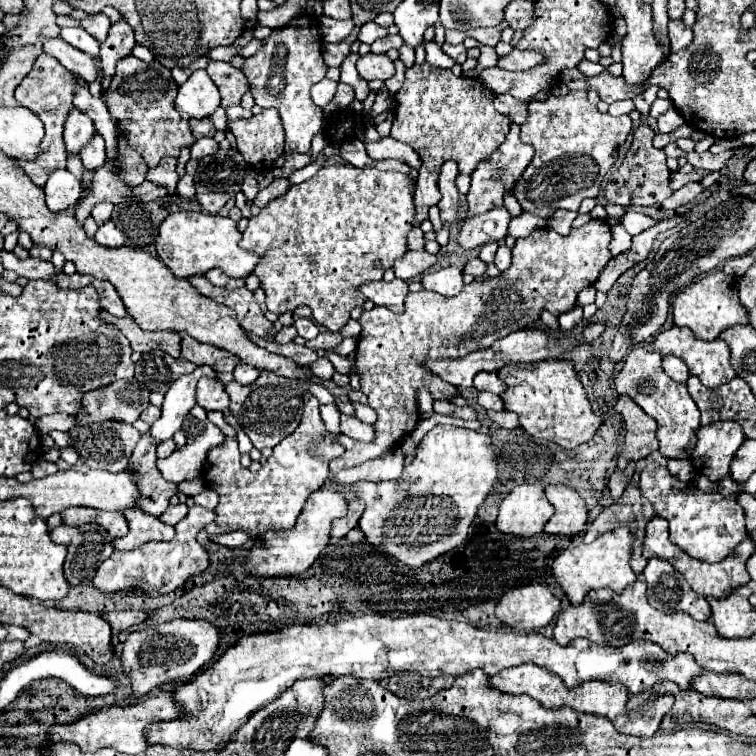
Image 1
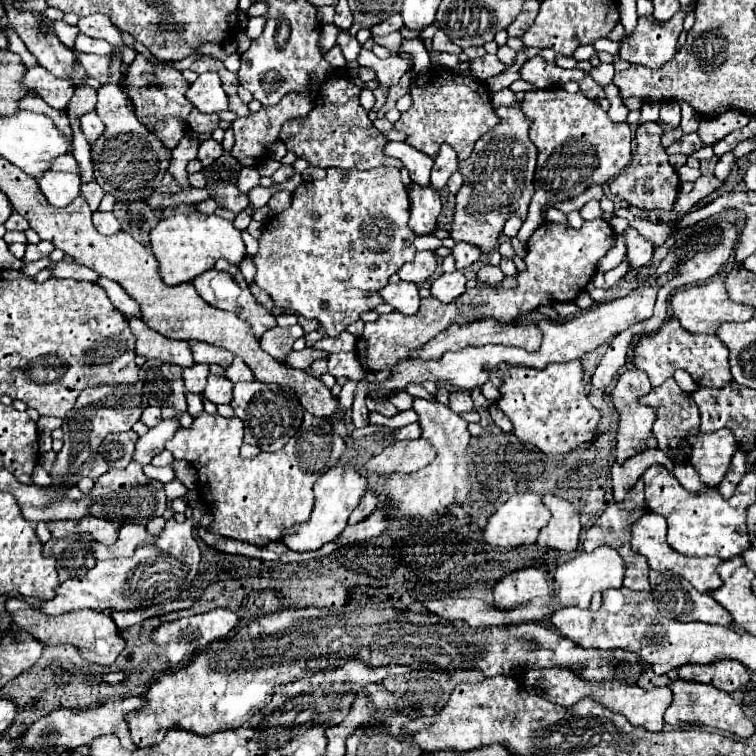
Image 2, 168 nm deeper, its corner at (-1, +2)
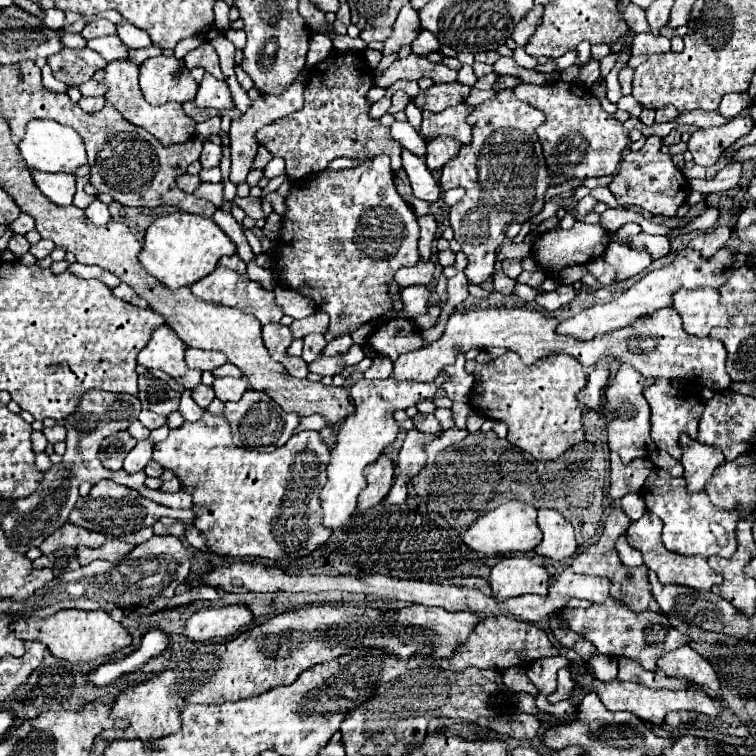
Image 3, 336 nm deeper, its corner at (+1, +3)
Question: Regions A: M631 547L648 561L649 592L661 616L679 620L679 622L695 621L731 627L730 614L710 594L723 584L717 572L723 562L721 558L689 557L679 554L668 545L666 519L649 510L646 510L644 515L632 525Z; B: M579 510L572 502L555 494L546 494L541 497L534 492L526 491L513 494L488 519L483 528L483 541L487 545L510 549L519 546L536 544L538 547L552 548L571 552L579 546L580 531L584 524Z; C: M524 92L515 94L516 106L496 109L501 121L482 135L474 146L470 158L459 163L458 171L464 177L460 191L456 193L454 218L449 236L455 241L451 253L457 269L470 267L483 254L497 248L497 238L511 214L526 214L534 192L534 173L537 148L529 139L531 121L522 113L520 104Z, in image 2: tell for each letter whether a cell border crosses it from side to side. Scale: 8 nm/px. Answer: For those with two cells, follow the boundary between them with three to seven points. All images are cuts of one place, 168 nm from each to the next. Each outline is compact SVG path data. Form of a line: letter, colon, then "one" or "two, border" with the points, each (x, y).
A: two, border (650, 569), (670, 570), (684, 577), (700, 592), (707, 592), (709, 594)
B: two, border (542, 497), (541, 501), (550, 512), (550, 517), (539, 530), (535, 542)
C: two, border (455, 241), (468, 241), (484, 253)

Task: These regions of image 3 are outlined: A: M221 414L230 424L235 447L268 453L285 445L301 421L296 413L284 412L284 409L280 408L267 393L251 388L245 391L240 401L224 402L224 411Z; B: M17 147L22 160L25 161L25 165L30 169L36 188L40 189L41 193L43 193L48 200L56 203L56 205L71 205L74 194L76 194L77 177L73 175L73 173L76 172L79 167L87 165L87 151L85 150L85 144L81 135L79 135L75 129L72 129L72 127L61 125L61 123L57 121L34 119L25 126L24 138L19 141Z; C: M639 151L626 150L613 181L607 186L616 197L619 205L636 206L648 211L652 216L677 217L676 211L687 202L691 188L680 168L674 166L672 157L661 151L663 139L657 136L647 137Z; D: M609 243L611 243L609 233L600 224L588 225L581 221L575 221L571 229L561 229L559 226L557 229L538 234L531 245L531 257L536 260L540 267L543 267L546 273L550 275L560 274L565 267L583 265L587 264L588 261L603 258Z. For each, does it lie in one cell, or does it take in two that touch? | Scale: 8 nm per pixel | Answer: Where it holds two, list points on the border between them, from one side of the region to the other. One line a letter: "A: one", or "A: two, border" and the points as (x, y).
A: one
B: two, border (31, 172), (47, 171), (72, 174)
C: one
D: one

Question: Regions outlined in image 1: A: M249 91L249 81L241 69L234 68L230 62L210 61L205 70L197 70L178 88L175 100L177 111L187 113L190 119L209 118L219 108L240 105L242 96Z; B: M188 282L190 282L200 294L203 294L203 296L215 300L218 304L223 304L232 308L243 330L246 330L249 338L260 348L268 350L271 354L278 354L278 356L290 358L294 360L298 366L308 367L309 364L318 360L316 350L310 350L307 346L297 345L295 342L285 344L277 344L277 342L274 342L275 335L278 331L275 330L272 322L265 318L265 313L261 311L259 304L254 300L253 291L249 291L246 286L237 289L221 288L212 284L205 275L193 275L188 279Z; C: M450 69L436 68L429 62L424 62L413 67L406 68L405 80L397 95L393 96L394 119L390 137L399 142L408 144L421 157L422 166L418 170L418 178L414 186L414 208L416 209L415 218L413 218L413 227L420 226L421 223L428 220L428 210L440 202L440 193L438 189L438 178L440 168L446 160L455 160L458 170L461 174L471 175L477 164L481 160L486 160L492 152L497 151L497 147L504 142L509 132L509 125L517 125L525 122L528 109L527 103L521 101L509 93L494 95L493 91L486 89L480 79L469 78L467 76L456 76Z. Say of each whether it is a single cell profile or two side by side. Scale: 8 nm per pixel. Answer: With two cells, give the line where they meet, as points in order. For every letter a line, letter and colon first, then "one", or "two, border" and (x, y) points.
A: two, border (205, 70), (220, 94), (220, 105)
B: two, border (248, 333), (251, 332), (265, 340), (273, 341)
C: two, border (494, 95), (493, 106), (512, 122)

